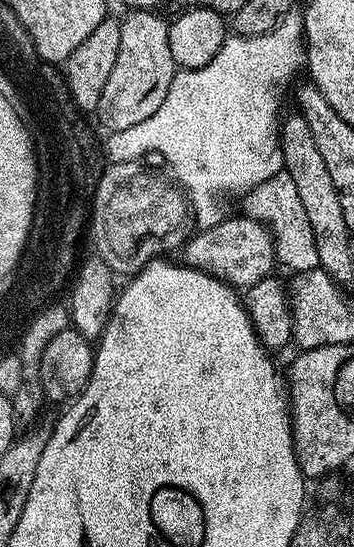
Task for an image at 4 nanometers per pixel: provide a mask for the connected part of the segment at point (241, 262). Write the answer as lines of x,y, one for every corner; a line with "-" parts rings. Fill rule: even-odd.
245,214
227,215
216,226
195,231
181,249
181,263
188,268
207,272
235,290
256,286
260,278
271,275
276,268
274,239
259,220

